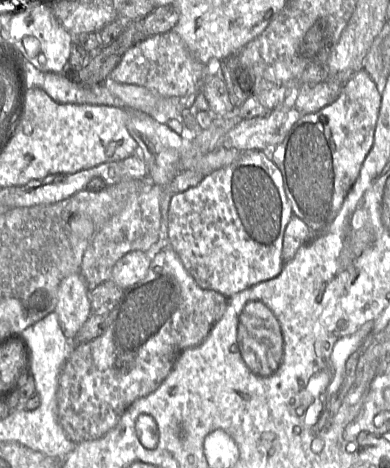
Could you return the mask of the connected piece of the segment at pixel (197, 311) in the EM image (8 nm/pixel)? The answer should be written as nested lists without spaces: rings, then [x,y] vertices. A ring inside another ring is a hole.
[[[171,246],[152,254],[146,277],[126,289],[122,299],[109,313],[109,327],[105,333],[92,341],[75,344],[62,368],[58,388],[58,420],[74,444],[98,439],[114,428],[133,402],[161,385],[184,350],[206,339],[227,308],[229,298],[217,291],[201,288]]]

